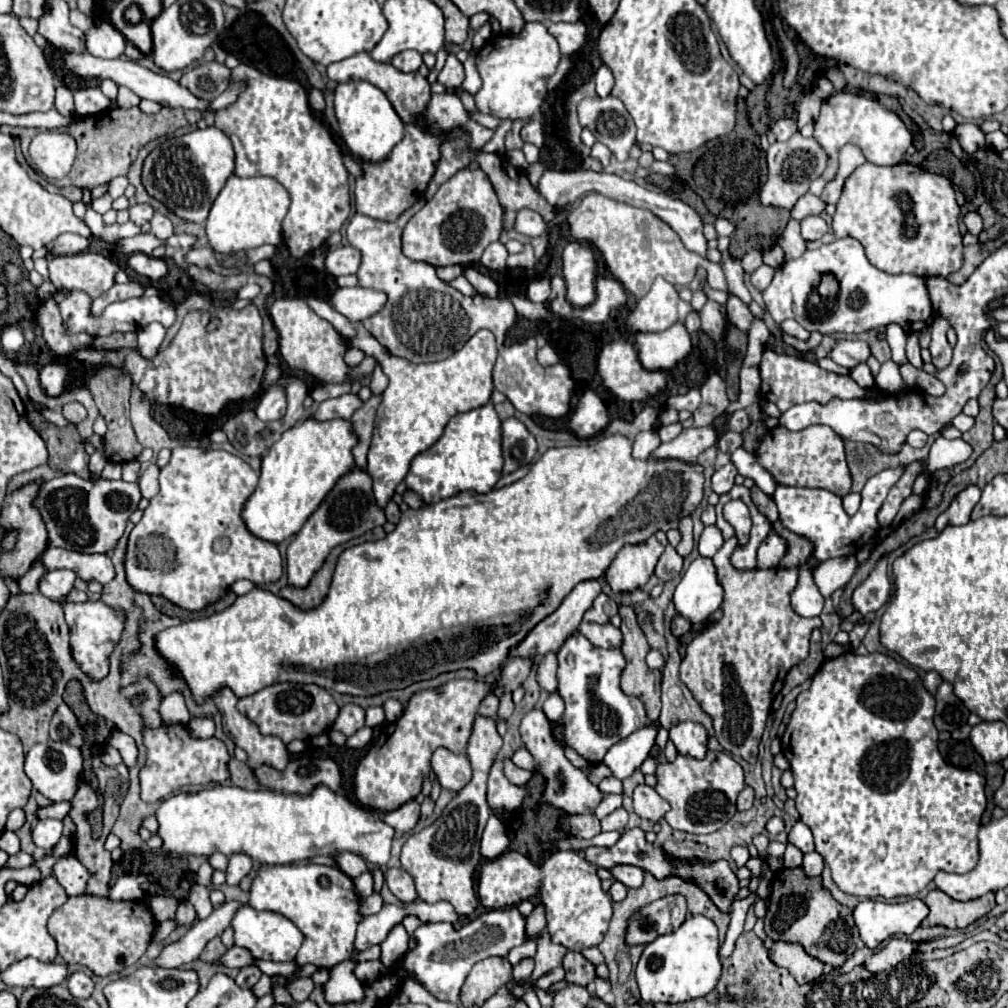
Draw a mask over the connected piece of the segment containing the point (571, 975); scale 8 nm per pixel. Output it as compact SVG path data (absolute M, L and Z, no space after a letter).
M569 951L563 957L563 967L565 967L565 979L567 983L575 983L575 985L589 985L597 979L595 975L595 965L591 961L587 961L581 953L577 951Z

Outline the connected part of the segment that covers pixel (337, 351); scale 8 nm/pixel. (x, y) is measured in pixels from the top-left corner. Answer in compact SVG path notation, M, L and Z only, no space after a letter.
M277 299L271 305L269 315L273 319L273 325L279 331L279 353L291 369L305 371L325 383L343 383L347 373L351 373L351 379L355 379L355 377L363 377L373 371L373 367L375 367L373 357L365 357L365 361L361 365L357 365L355 369L349 369L345 365L343 355L345 355L347 347L341 341L341 335L335 331L335 327L329 321L321 319L307 305L307 301L303 301L303 299Z

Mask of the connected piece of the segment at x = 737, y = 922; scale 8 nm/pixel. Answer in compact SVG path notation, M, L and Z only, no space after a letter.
M751 879L749 889L751 889L753 893L751 893L749 897L742 898L741 901L733 903L733 913L731 913L725 943L723 943L723 945L721 945L721 949L719 949L719 957L721 957L721 959L729 957L729 955L735 951L737 938L741 935L744 929L747 911L749 911L749 907L751 907L751 903L757 899L757 895L755 895L757 883L759 883L759 879Z

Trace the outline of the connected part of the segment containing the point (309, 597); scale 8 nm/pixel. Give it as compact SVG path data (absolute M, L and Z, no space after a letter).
M335 547L325 565L321 567L321 571L311 579L311 583L305 587L305 589L295 589L295 587L283 587L279 591L279 595L283 599L287 599L289 603L297 605L299 609L315 609L321 605L321 601L327 597L327 591L329 591L329 585L331 585L331 577L333 577L333 571L335 571L335 563L337 563L337 557L341 553L341 547Z

